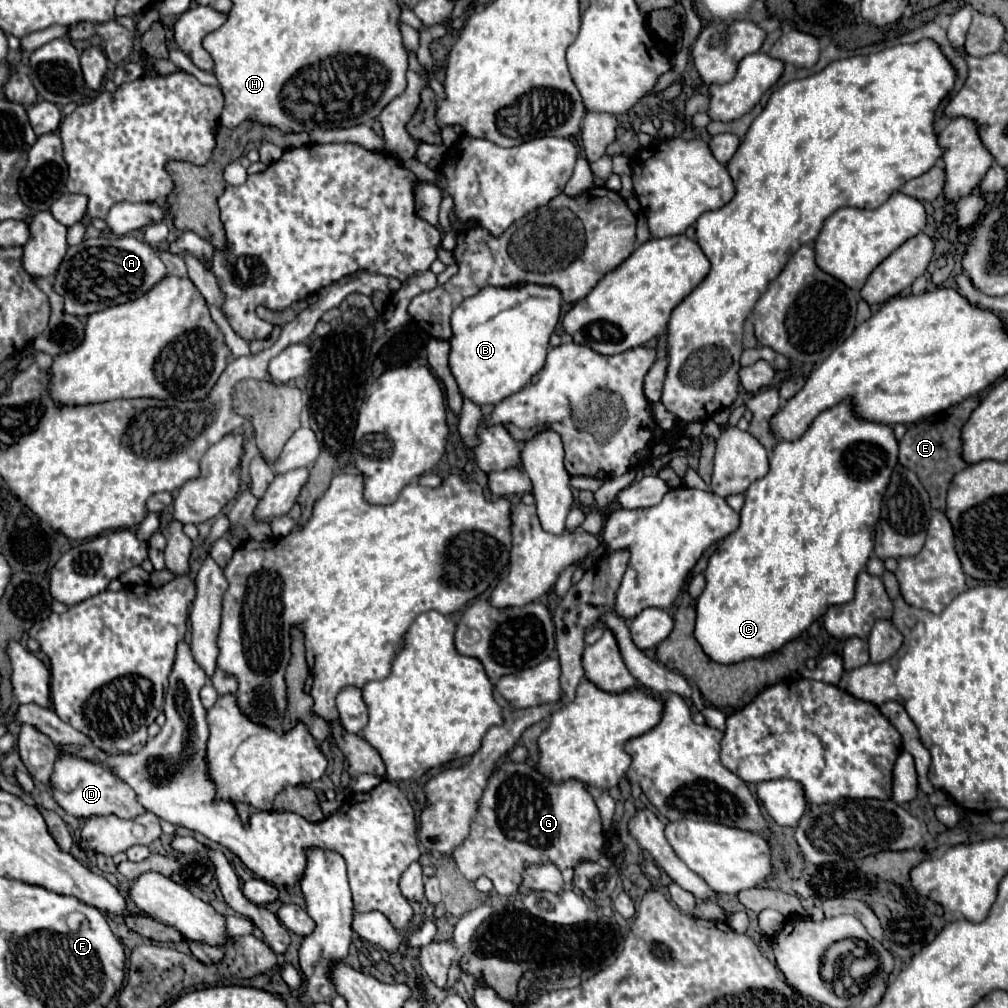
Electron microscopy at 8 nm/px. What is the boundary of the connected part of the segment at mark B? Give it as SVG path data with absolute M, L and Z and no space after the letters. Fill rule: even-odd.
M525 284L519 288L493 288L487 286L475 296L465 298L451 316L453 336L449 338L449 366L457 380L463 398L477 406L499 404L505 396L519 392L531 378L545 366L545 356L549 352L549 336L553 334L561 314L561 292L551 286Z

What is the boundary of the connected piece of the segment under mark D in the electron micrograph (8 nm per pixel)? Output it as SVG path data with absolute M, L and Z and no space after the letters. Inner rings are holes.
M61 754L55 760L55 768L53 768L49 786L51 786L55 802L65 812L79 816L79 818L109 816L109 814L115 814L119 818L135 818L145 812L145 808L141 808L141 804L137 802L137 796L135 796L133 788L129 788L129 784L125 784L121 778L113 776L113 772L101 768L99 764L77 758L73 754Z

